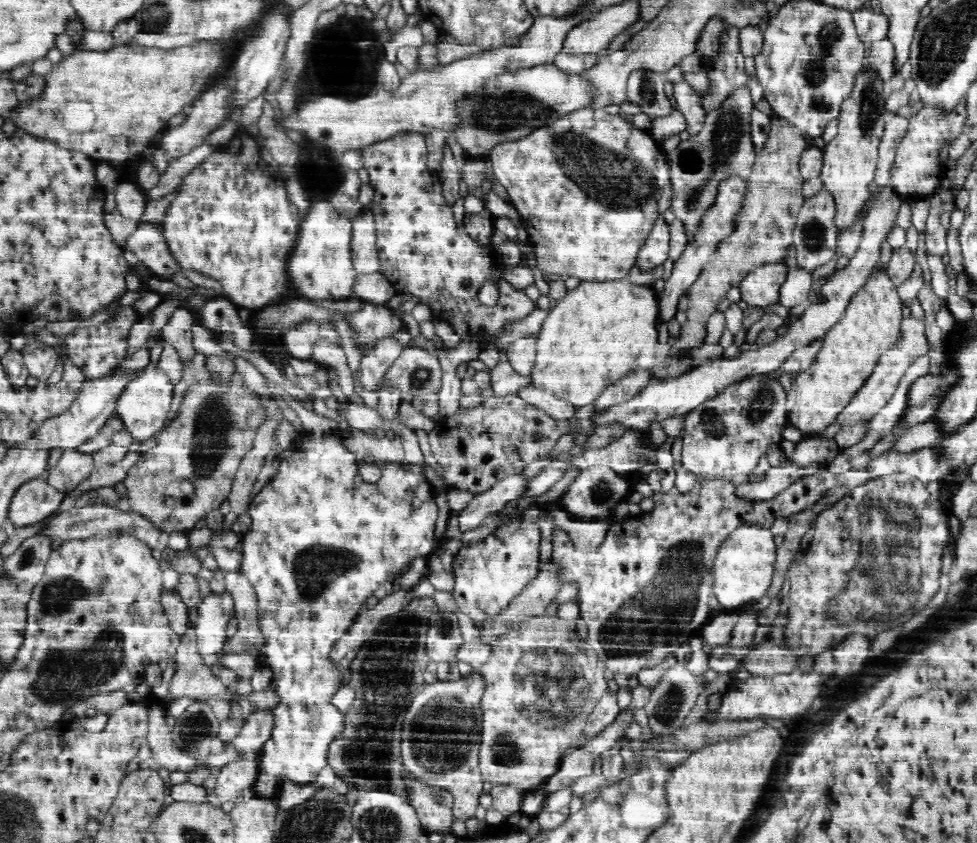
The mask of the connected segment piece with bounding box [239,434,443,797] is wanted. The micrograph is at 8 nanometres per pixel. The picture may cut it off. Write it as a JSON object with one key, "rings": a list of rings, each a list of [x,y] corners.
{"rings":[[[305,434],[289,449],[284,450],[279,458],[279,466],[276,474],[254,494],[247,515],[251,523],[248,532],[245,532],[241,539],[243,542],[243,560],[239,572],[242,577],[249,582],[255,589],[259,599],[258,619],[260,629],[264,636],[264,644],[260,650],[256,650],[257,660],[262,666],[270,668],[272,678],[268,688],[274,690],[278,696],[276,706],[272,708],[272,728],[270,728],[270,738],[264,742],[260,751],[260,776],[256,782],[256,796],[270,797],[276,794],[281,784],[288,781],[294,783],[306,784],[316,781],[318,772],[328,764],[329,748],[335,740],[342,738],[347,728],[345,713],[334,703],[334,696],[342,686],[344,686],[344,669],[346,662],[335,660],[332,652],[335,650],[338,638],[343,638],[355,621],[359,618],[360,609],[366,606],[368,598],[374,595],[379,588],[383,588],[385,582],[396,580],[398,576],[409,568],[414,558],[427,558],[440,547],[443,540],[436,540],[436,526],[440,518],[440,506],[436,502],[436,494],[431,486],[425,481],[425,478],[405,470],[400,462],[387,461],[369,455],[365,461],[380,468],[380,478],[376,482],[368,482],[362,474],[362,462],[360,458],[350,454],[343,446],[335,441],[333,435],[310,435]]]}

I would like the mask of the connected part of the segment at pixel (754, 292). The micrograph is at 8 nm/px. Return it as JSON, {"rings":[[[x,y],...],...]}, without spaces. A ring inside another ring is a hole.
{"rings":[[[782,261],[764,264],[750,272],[739,284],[741,299],[751,306],[765,307],[779,302],[779,290],[784,282],[787,268]]]}

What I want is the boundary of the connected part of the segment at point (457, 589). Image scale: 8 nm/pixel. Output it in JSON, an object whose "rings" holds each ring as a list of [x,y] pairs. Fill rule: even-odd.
{"rings":[[[508,522],[497,527],[494,532],[486,536],[484,546],[482,540],[474,544],[464,545],[455,555],[452,563],[454,573],[454,590],[451,594],[455,598],[460,611],[468,615],[477,628],[482,629],[488,620],[502,615],[539,576],[540,568],[540,540],[542,532],[540,524],[530,522]]]}

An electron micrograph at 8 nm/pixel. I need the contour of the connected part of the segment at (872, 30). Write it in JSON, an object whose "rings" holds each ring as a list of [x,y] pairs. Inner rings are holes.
{"rings":[[[868,6],[851,13],[857,35],[866,48],[870,48],[874,42],[888,39],[892,21],[886,13],[876,14]]]}

